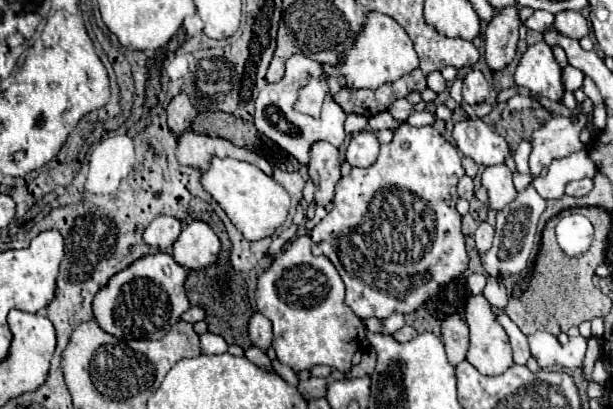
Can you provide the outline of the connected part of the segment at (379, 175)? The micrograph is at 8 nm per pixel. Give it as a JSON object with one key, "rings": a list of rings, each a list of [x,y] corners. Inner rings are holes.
{"rings":[[[403,124],[393,140],[381,146],[377,162],[369,168],[353,168],[347,178],[341,178],[335,188],[335,200],[329,214],[313,228],[313,254],[327,256],[341,274],[347,288],[347,306],[359,318],[387,318],[393,312],[413,312],[445,284],[451,284],[467,268],[465,240],[461,234],[461,216],[455,210],[457,182],[465,174],[459,150],[447,142],[433,126],[413,128]],[[419,198],[425,210],[419,210]],[[353,246],[359,254],[353,254]]]}

